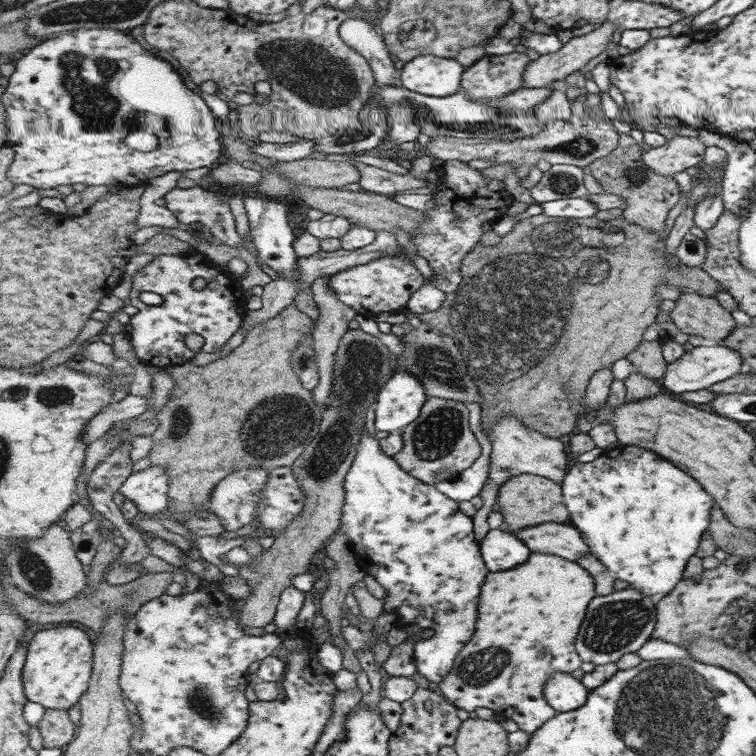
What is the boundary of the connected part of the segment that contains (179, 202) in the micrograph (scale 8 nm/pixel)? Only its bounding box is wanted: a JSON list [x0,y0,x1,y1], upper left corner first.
[163,186,243,246]

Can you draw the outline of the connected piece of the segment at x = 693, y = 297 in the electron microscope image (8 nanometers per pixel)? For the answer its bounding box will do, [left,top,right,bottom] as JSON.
[669,292,736,343]

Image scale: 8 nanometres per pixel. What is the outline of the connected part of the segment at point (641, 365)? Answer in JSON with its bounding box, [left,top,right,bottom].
[626,340,667,381]

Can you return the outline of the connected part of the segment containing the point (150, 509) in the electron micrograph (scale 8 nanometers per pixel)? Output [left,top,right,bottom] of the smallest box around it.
[120,466,170,518]

